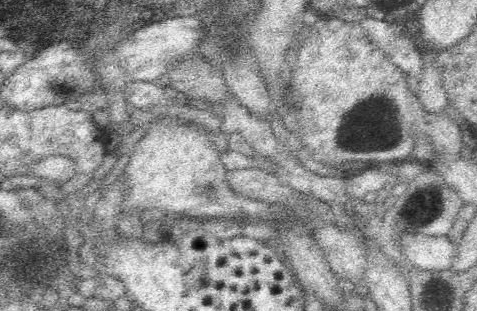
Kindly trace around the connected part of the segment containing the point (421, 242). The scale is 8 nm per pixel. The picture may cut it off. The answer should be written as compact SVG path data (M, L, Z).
M407 232L400 240L404 261L421 270L449 270L454 260L455 245L447 236Z

